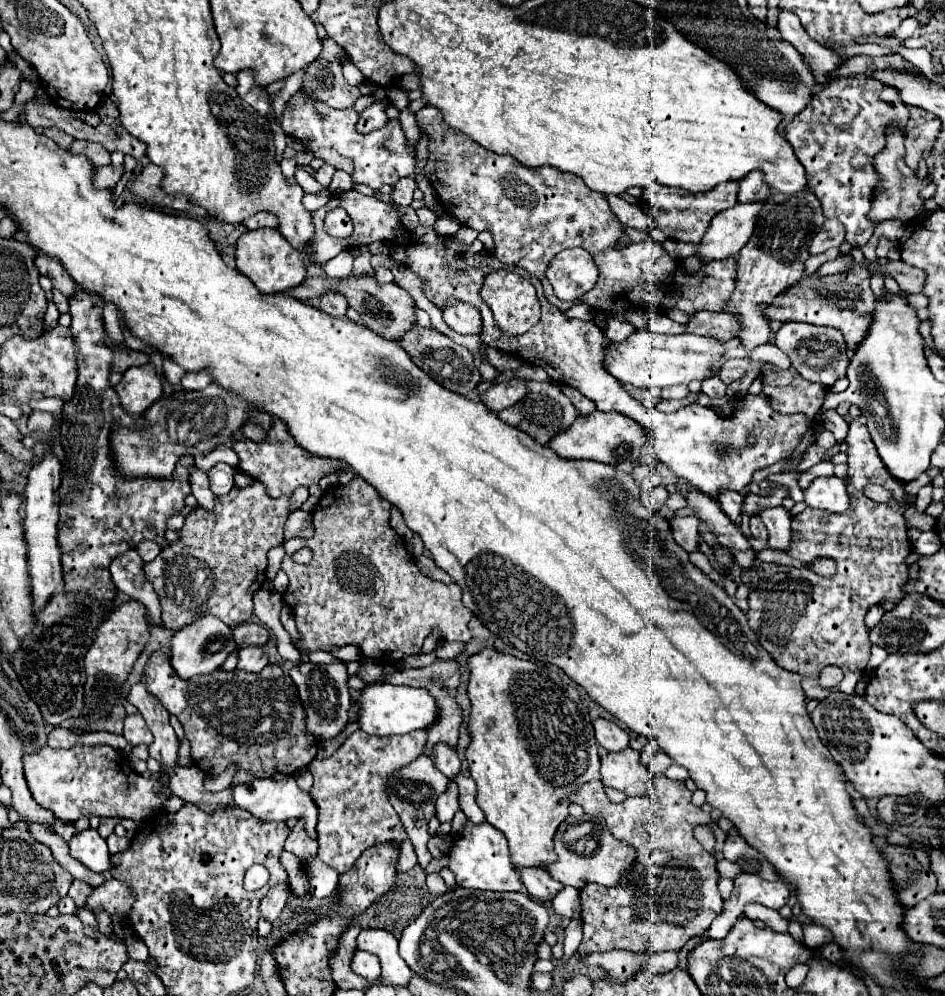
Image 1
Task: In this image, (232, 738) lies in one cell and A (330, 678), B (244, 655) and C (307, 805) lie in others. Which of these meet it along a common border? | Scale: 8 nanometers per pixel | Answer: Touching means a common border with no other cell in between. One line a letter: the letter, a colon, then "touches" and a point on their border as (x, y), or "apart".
A: touches (303, 709)
B: touches (250, 671)
C: touches (274, 773)

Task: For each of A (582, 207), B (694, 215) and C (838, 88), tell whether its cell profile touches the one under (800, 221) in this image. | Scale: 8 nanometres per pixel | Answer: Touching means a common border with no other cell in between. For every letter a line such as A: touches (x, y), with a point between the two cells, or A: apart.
A: touches (735, 284)
B: apart
C: touches (819, 203)

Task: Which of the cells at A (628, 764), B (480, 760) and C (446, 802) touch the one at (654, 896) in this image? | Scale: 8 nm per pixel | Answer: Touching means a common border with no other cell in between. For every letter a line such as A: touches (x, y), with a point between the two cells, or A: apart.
A: touches (646, 793)
B: touches (579, 786)
C: apart

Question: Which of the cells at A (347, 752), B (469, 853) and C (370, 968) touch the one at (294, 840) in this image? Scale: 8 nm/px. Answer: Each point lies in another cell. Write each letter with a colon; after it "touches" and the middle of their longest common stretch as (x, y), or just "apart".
A: touches (318, 847)
B: apart
C: apart

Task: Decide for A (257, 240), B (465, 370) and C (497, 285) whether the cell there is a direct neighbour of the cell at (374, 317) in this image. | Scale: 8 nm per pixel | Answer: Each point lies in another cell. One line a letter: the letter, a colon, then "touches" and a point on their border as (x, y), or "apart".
A: touches (295, 286)
B: touches (407, 330)
C: apart

